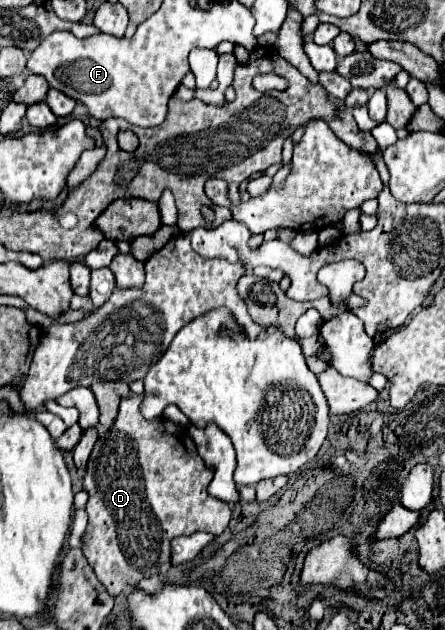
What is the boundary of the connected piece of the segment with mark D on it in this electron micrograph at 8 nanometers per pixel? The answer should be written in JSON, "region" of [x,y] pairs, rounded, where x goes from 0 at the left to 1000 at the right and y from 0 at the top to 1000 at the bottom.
{"region":[[[292,625],[288,632],[274,632],[252,683],[220,692],[184,759],[184,771],[198,781],[198,838],[184,851],[184,876],[247,946],[265,946],[283,937],[283,930],[306,930],[337,911],[378,905],[387,898],[387,854],[409,848],[422,851],[445,841],[494,851],[517,829],[512,800],[467,784],[476,743],[458,740],[458,730],[440,721],[427,689],[409,676],[369,663],[328,667],[315,657],[319,632],[324,625]]]}

